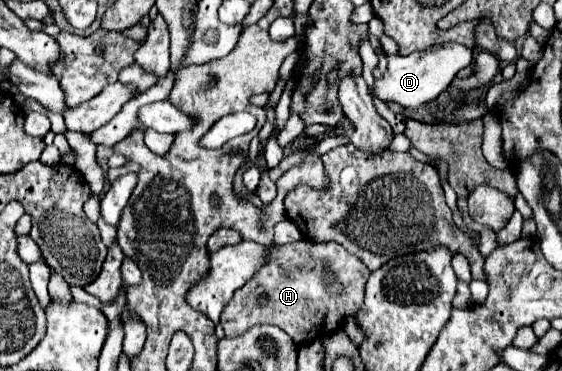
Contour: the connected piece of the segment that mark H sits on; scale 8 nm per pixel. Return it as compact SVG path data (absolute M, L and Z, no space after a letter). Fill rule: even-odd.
M299 240L285 246L273 246L269 260L251 276L251 280L245 282L243 288L235 290L231 302L223 308L221 314L221 326L225 330L227 338L235 338L243 334L249 326L255 324L273 324L285 330L295 344L309 344L315 338L323 338L325 334L331 334L339 330L345 316L353 316L355 310L359 310L359 304L363 304L363 284L369 278L367 266L359 262L353 254L347 254L343 246L335 242L323 242L315 244L311 240ZM323 258L331 262L331 270L335 270L335 276L339 278L343 286L343 294L339 298L331 298L327 290L323 290L321 282L321 264ZM265 296L265 304L259 304L259 298Z

